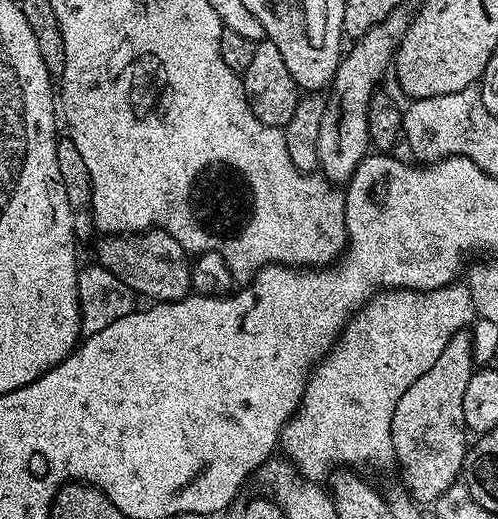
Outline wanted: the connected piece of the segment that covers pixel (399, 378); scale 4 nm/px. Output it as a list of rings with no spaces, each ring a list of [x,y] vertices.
[[[457,282],[448,284],[445,288],[435,288],[429,292],[419,292],[418,290],[410,290],[409,288],[394,288],[391,290],[381,290],[348,321],[344,331],[340,333],[339,340],[332,346],[332,351],[325,356],[319,364],[315,365],[312,373],[308,378],[307,386],[304,388],[303,398],[296,410],[295,416],[285,424],[281,432],[281,449],[285,450],[287,456],[292,460],[293,464],[298,468],[299,472],[310,480],[322,479],[327,470],[328,464],[332,462],[346,462],[348,466],[356,466],[352,464],[384,464],[394,458],[394,450],[391,438],[391,420],[393,418],[396,404],[404,395],[404,392],[410,388],[411,383],[418,379],[420,375],[426,374],[430,366],[433,366],[442,355],[442,350],[446,347],[446,342],[451,339],[455,332],[463,332],[477,319],[474,310],[474,302],[470,298],[470,290],[467,283]]]

